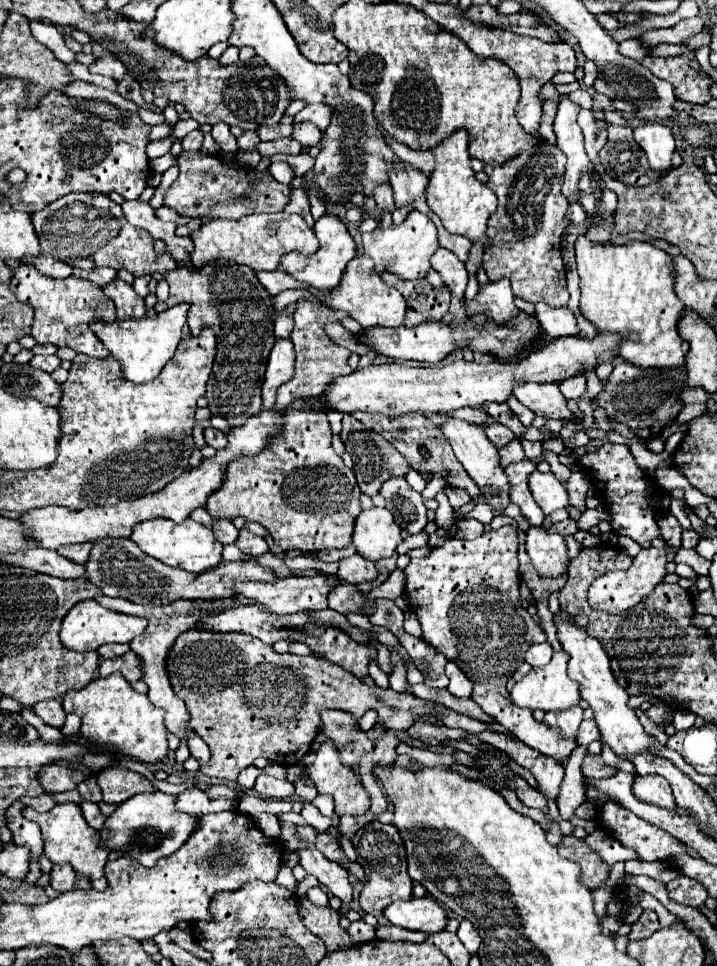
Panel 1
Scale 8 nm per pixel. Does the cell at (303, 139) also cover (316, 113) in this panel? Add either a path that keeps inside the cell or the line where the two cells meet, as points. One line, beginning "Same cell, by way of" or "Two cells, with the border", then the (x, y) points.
Two cells, with the border (293, 125), (297, 125), (298, 123), (310, 122), (316, 125), (316, 127), (318, 127), (318, 129), (320, 129), (320, 131), (323, 132)

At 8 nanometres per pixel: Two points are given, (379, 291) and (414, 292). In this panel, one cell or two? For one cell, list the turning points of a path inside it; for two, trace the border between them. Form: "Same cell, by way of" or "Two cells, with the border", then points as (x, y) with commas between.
Two cells, with the border (381, 276), (382, 281), (386, 285), (394, 287), (394, 289), (403, 293), (406, 298), (409, 309), (405, 325)

